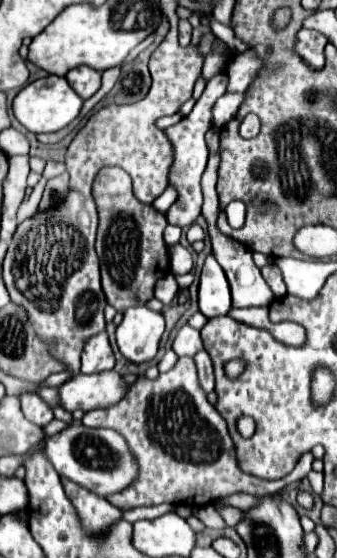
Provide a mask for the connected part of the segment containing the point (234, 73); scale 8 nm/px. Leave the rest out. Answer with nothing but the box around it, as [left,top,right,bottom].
[227,49,265,91]

